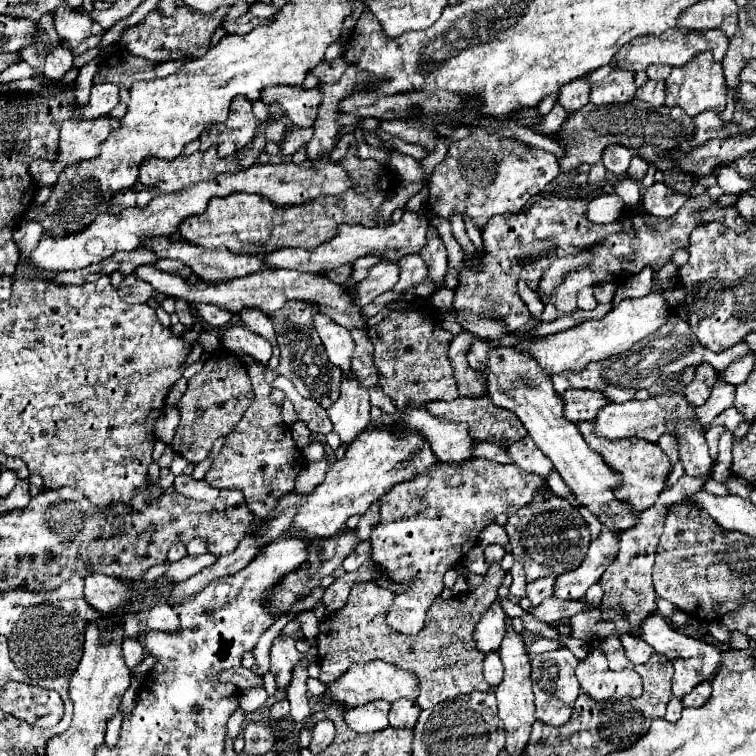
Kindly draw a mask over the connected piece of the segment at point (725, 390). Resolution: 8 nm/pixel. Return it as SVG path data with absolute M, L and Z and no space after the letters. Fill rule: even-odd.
M716 382L712 388L712 396L708 398L708 402L702 408L696 408L696 420L702 426L708 426L722 410L730 408L734 402L734 386L724 384L724 382Z

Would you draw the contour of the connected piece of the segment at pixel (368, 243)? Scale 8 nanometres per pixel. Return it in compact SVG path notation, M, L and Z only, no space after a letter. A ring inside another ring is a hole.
M404 212L402 220L386 226L386 228L368 228L368 226L348 226L340 224L336 230L336 236L324 244L320 244L314 250L302 250L302 248L280 248L280 252L272 252L272 256L264 256L264 264L268 268L284 268L284 270L298 270L298 272L310 272L310 274L324 274L328 270L334 270L342 264L352 264L352 260L360 256L378 256L380 260L398 260L404 254L418 254L420 248L426 242L426 228L428 220L424 214Z

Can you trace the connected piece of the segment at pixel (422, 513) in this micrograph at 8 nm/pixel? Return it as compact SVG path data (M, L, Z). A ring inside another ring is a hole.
M464 460L458 466L442 464L436 472L418 474L404 484L396 484L382 498L380 522L370 536L372 560L396 582L416 578L416 583L396 593L388 610L388 624L402 634L418 634L424 628L426 608L442 593L444 572L466 556L480 530L492 524L496 514L514 514L544 484L538 474L490 460Z

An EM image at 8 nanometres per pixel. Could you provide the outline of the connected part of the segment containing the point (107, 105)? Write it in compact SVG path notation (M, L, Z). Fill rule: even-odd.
M96 82L92 84L90 100L84 106L76 108L76 116L78 118L100 118L100 116L106 116L118 102L120 102L118 86Z

